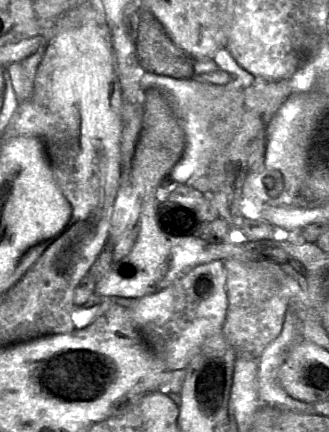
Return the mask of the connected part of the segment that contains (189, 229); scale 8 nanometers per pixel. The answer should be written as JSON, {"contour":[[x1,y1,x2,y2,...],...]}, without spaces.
{"contour":[[161,197,157,205,156,216,163,232,178,237,195,235,202,224,195,208]]}

